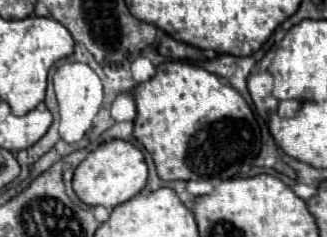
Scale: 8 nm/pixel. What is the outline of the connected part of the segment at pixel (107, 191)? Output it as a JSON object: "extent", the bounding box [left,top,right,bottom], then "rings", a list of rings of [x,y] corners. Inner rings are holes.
{"extent":[73,141,147,207],"rings":[[[109,141],[101,143],[95,151],[91,151],[75,169],[73,173],[73,191],[85,205],[103,205],[103,207],[117,207],[131,197],[135,197],[147,183],[147,165],[143,153],[131,145],[129,141]]]}

